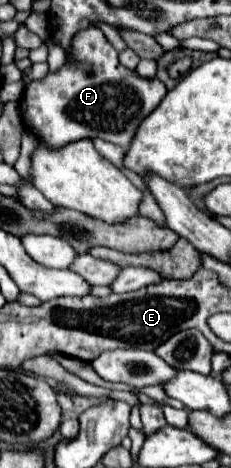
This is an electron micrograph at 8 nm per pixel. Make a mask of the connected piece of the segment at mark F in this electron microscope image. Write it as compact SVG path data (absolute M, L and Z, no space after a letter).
M99 28L81 30L73 38L73 60L59 72L31 82L21 98L21 118L25 126L49 146L61 148L81 138L101 138L127 148L137 126L147 118L167 94L157 78L141 78L117 60L117 50L107 42Z

